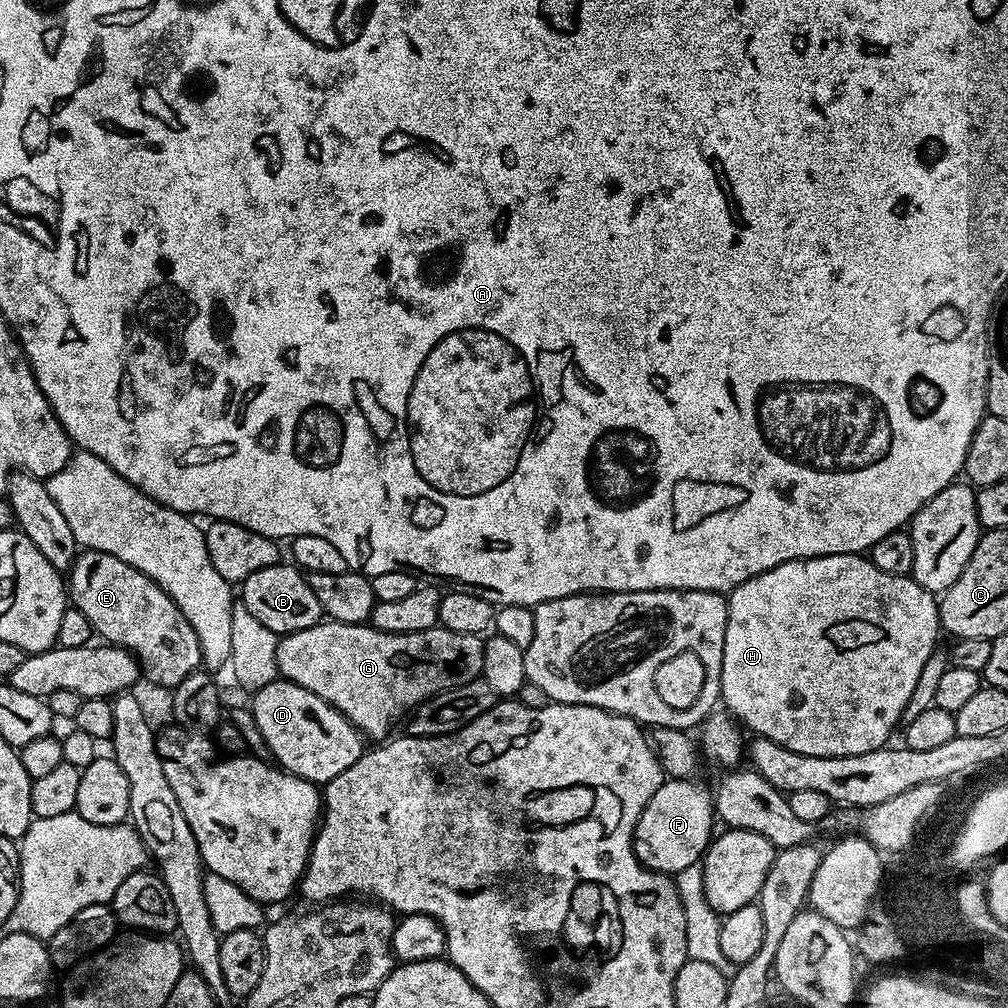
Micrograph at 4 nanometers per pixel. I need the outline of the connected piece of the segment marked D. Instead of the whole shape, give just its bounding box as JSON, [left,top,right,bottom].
[250,678,366,786]

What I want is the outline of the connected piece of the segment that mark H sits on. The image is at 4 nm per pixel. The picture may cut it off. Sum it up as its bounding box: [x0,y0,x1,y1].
[720,551,942,756]

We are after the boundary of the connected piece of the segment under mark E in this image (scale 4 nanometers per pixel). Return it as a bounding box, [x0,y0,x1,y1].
[66,551,201,690]

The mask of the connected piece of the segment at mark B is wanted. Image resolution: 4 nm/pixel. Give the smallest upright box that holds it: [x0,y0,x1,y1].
[238,562,324,634]

